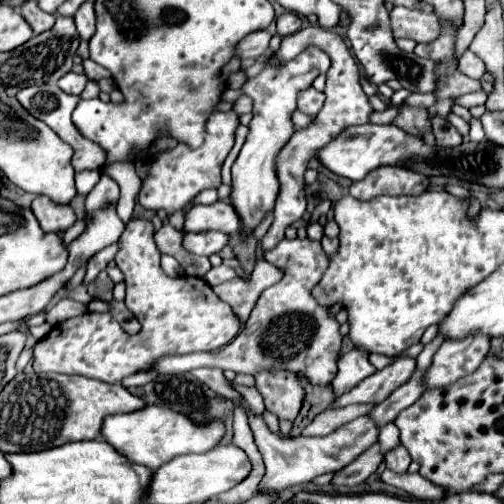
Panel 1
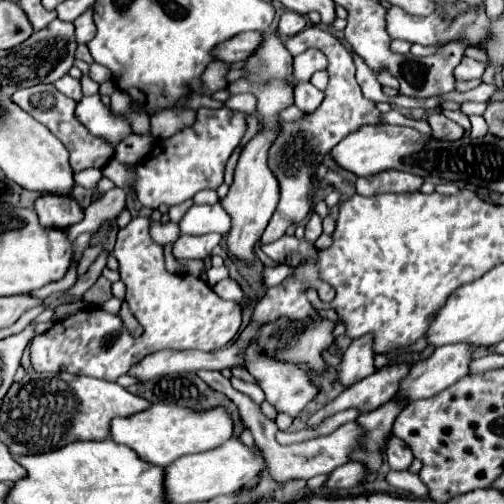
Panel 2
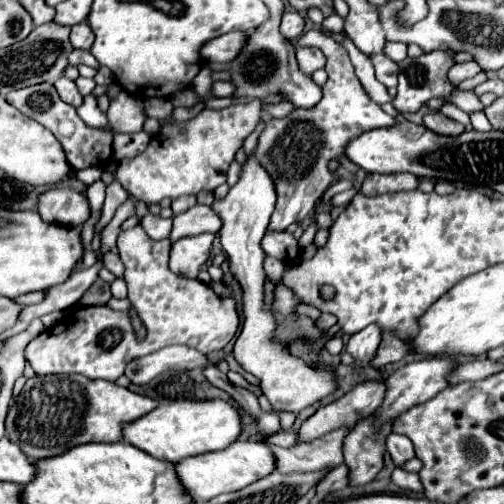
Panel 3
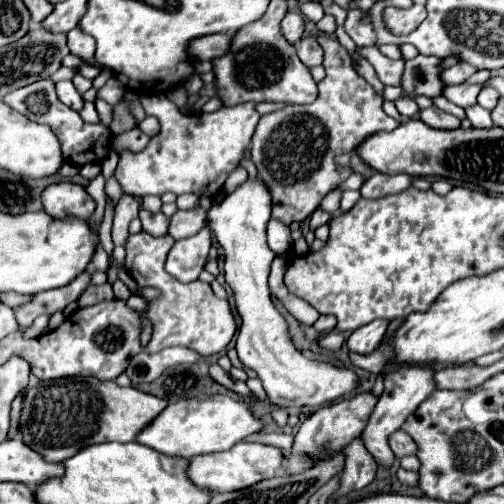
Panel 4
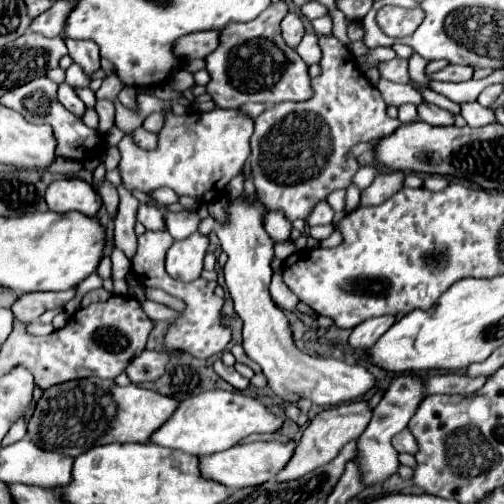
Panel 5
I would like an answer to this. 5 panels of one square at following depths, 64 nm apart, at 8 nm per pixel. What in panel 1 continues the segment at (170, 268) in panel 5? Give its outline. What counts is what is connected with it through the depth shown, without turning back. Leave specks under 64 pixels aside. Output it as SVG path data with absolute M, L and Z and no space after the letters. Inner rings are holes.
M186 232L184 234L184 250L198 254L198 256L210 256L218 252L222 246L226 246L228 236L222 232Z

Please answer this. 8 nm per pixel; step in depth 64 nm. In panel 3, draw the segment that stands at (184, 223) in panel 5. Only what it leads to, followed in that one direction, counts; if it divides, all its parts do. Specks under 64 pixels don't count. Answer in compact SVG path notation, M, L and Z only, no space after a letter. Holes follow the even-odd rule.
M196 204L194 208L174 216L170 240L174 243L176 240L184 238L184 236L196 236L196 234L202 234L202 232L216 234L218 230L220 230L220 220L212 212L212 208Z

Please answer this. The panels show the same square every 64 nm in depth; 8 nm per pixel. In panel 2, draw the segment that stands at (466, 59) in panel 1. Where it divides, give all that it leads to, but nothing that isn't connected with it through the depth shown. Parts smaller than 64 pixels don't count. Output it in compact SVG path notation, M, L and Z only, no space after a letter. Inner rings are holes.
M464 58L456 68L454 68L454 78L456 80L470 80L470 78L480 78L486 70L486 64L476 62L472 58Z

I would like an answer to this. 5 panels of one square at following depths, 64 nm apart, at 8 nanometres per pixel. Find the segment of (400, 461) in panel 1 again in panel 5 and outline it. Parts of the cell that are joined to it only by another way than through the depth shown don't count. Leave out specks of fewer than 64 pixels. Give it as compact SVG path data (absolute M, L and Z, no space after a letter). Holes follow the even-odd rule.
M408 428L394 436L392 446L394 446L398 452L408 452L408 454L416 454L416 448L418 448L418 446L416 446L416 438L412 436L412 432L410 432Z

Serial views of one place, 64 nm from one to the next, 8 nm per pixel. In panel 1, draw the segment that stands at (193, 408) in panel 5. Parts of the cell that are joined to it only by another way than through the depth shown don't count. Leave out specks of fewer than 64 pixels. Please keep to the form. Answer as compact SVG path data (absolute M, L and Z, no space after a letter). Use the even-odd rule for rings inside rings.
M146 406L132 414L114 414L104 420L102 438L110 442L120 454L128 456L136 464L144 464L148 468L160 468L182 454L200 454L208 452L220 444L224 438L224 422L212 420L208 424L196 424L186 414L174 412L166 406Z

